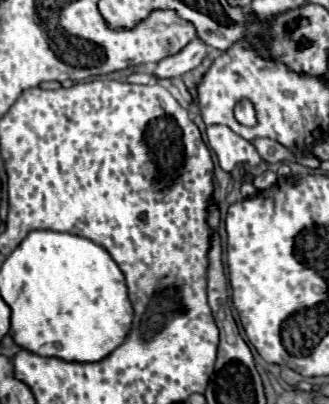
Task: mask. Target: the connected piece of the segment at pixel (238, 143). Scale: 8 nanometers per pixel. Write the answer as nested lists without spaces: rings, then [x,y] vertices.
[[[210,125],[208,141],[224,171],[232,171],[236,165],[258,165],[262,159],[254,145],[240,135],[236,135],[226,125]]]

